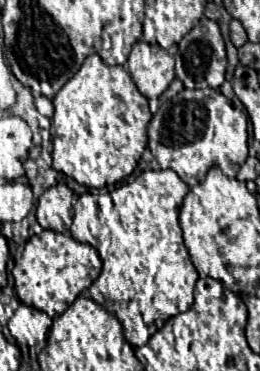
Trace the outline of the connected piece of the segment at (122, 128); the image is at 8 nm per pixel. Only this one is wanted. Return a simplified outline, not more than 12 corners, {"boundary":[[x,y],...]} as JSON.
{"boundary":[[91,54],[57,92],[53,168],[113,188],[151,112],[123,66]]}

